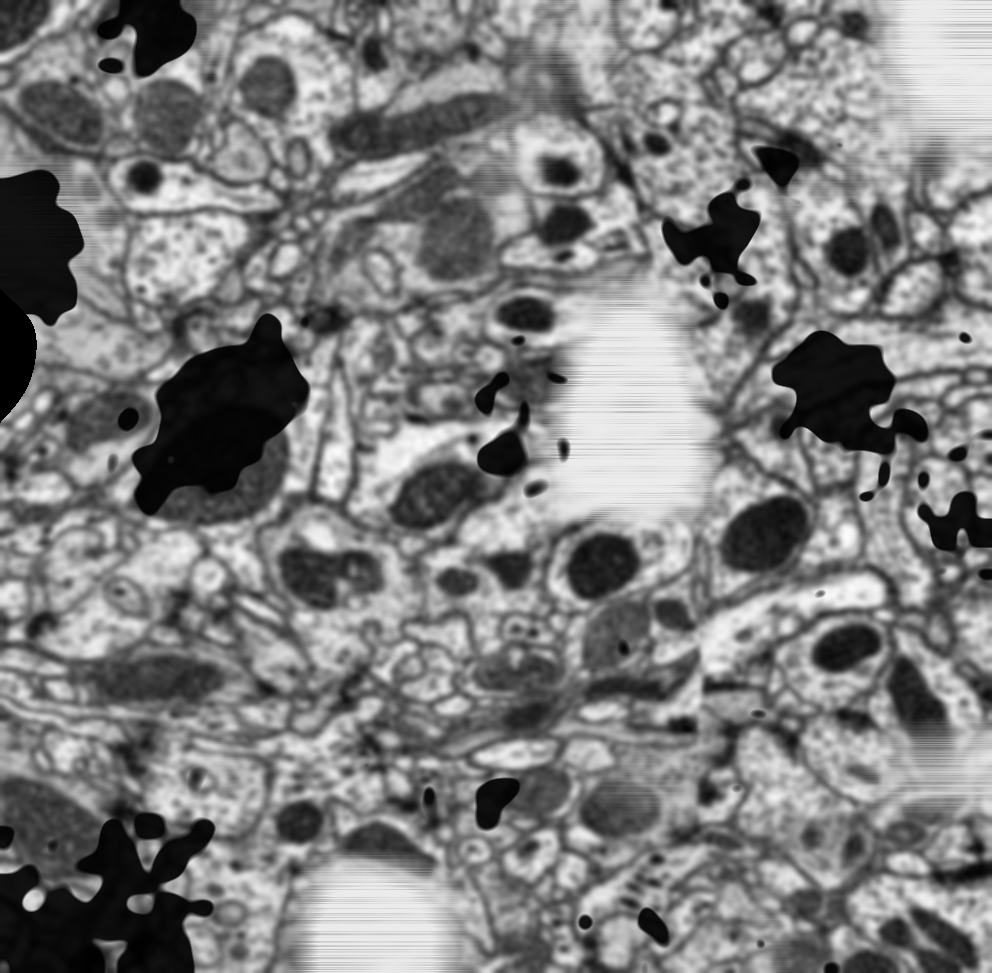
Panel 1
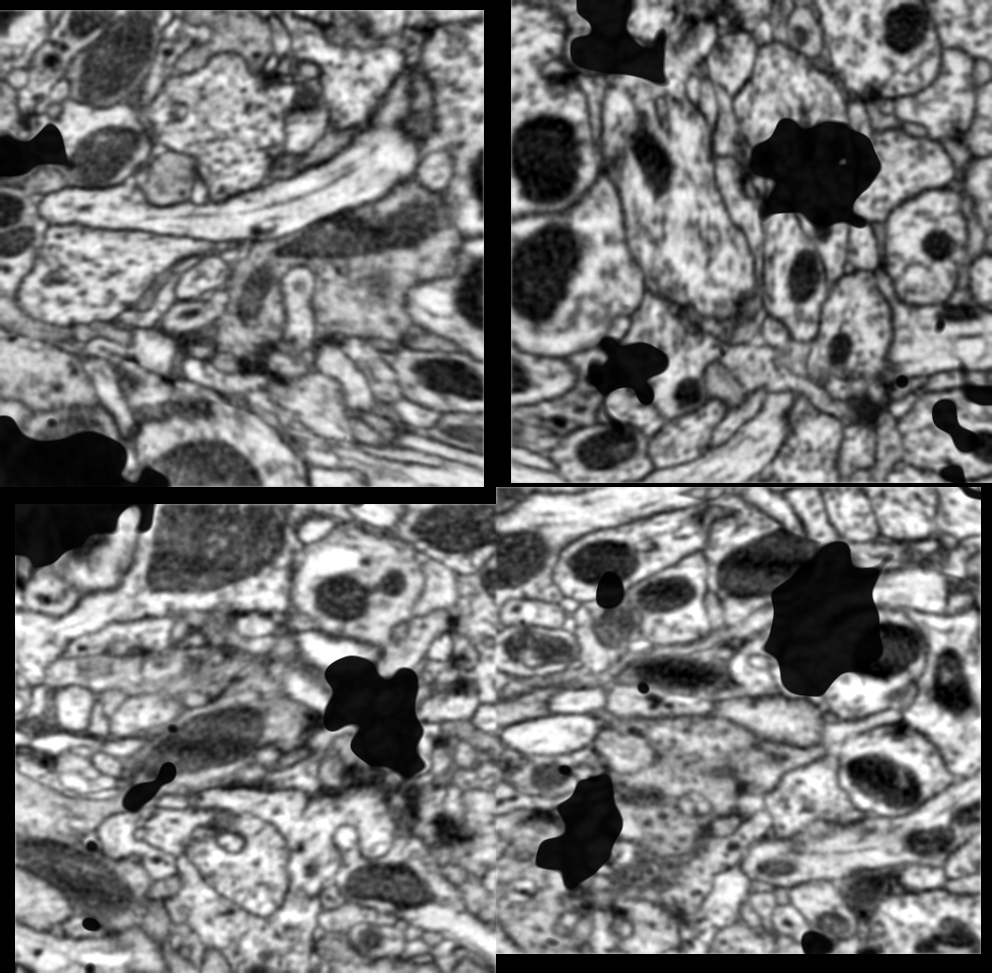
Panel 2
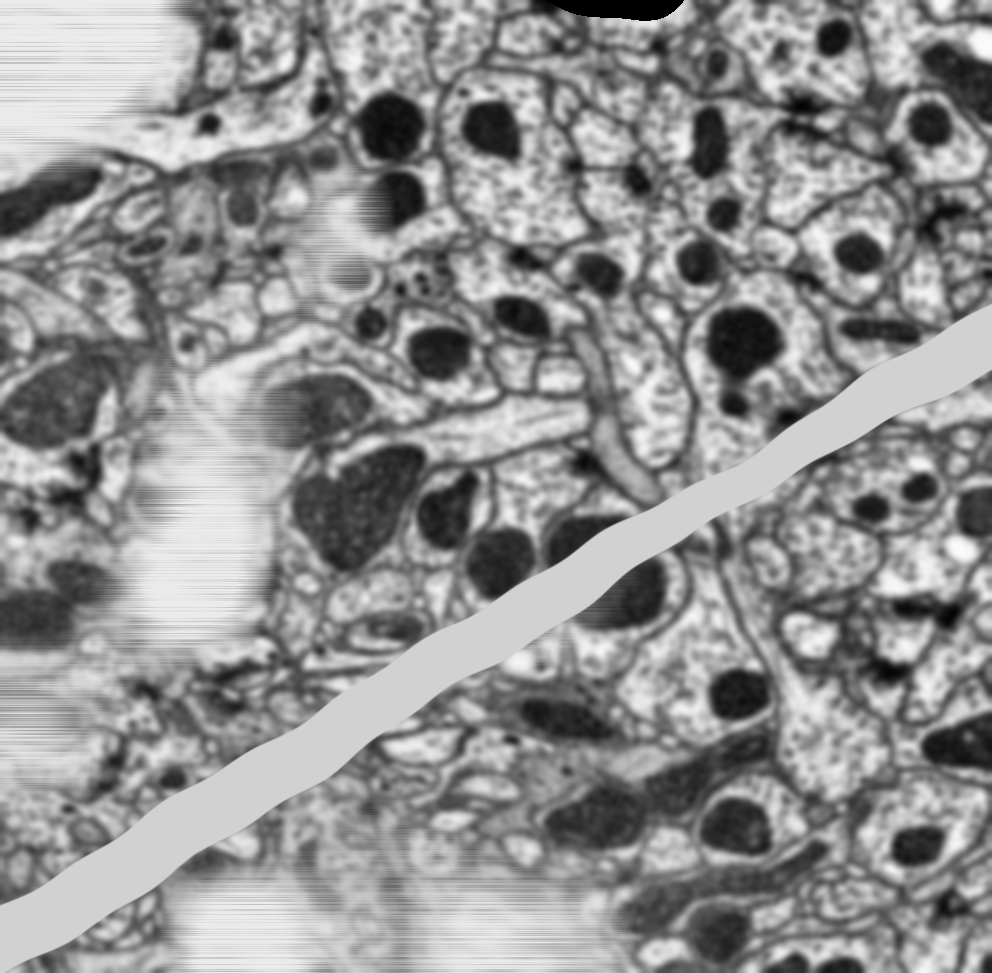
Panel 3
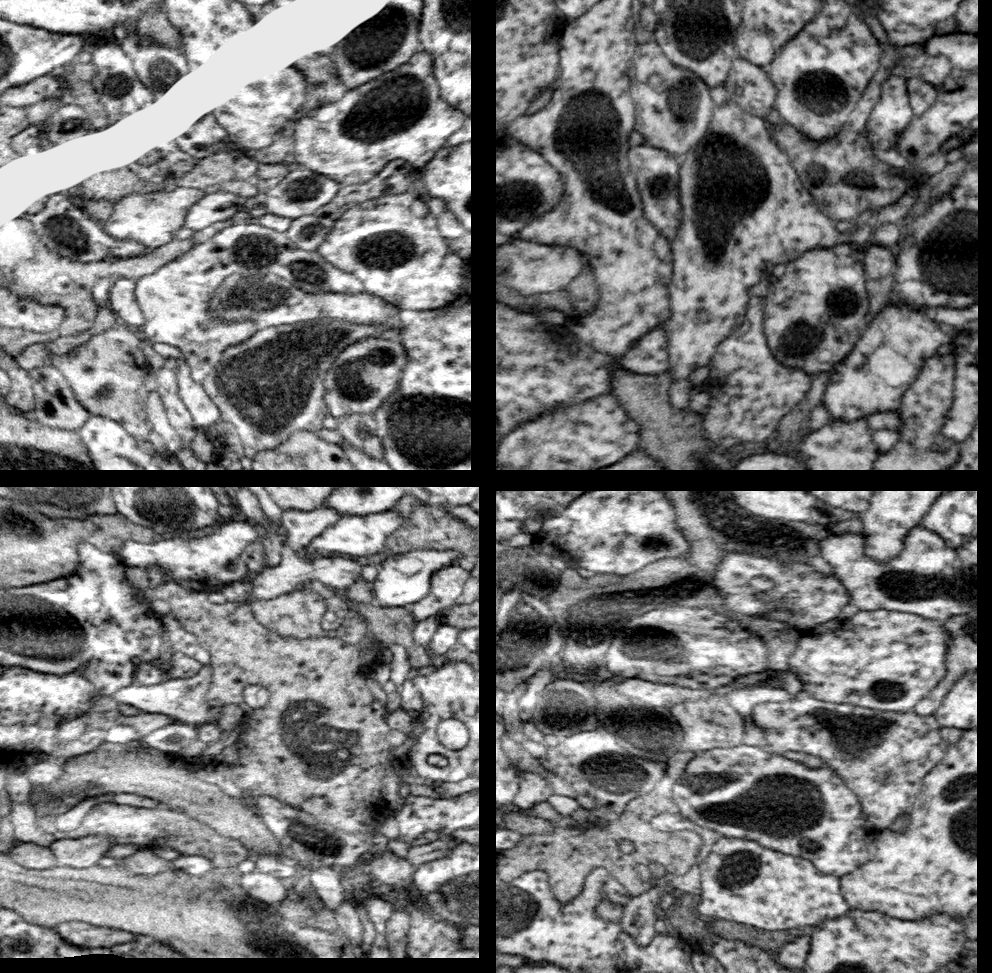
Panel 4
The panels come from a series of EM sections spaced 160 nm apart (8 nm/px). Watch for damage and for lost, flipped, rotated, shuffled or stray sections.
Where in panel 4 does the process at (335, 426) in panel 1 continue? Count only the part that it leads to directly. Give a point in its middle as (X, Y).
(177, 298)

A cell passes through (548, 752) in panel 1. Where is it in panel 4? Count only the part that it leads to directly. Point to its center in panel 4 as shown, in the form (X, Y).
(402, 582)

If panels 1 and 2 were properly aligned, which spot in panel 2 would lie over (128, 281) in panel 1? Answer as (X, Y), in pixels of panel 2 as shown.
(36, 293)

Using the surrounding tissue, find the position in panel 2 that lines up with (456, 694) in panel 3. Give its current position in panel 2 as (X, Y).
(599, 668)

